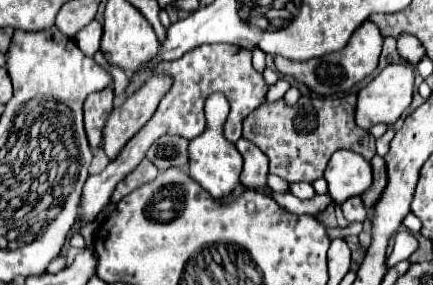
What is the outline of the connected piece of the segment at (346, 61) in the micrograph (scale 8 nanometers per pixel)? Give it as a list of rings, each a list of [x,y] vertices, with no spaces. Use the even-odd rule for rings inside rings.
[[[366,20],[350,38],[350,42],[346,44],[346,48],[342,48],[340,52],[332,52],[328,56],[316,58],[316,60],[308,60],[308,62],[290,62],[284,60],[282,56],[274,56],[274,66],[280,74],[284,76],[292,76],[296,82],[306,84],[314,94],[318,96],[328,96],[328,94],[336,94],[336,92],[346,92],[350,90],[354,84],[358,84],[360,80],[368,78],[376,66],[378,66],[378,58],[382,52],[382,34],[376,28],[374,22]]]

